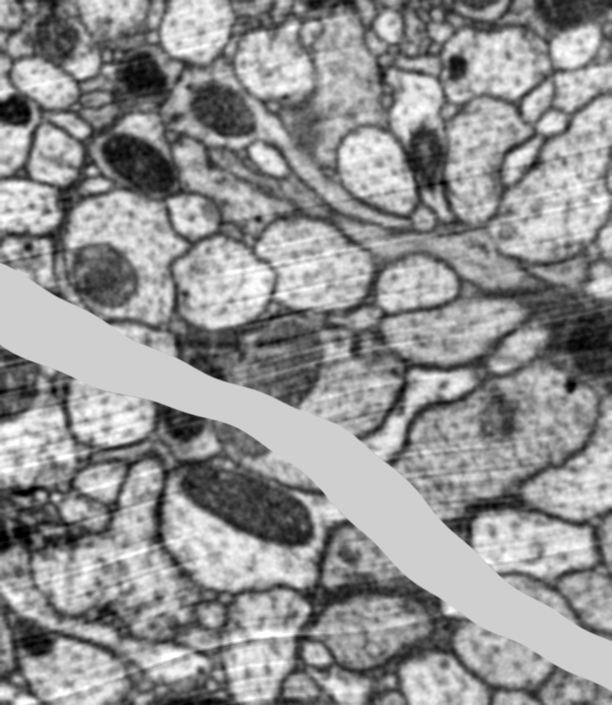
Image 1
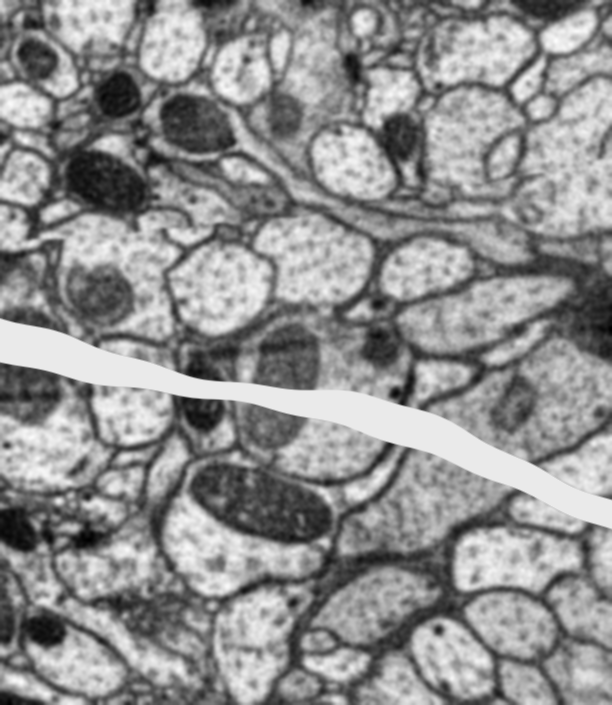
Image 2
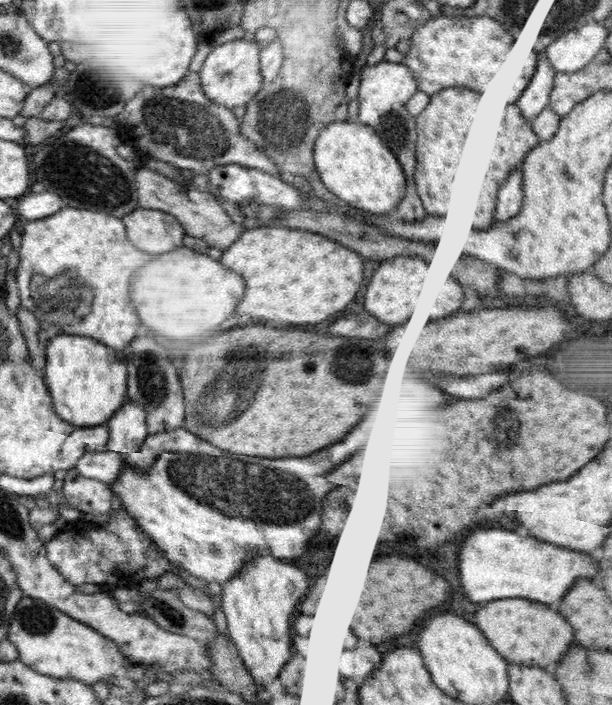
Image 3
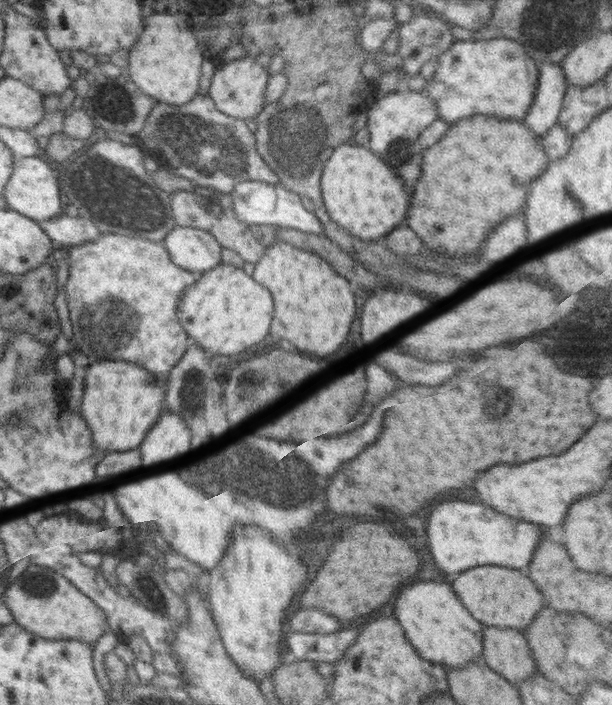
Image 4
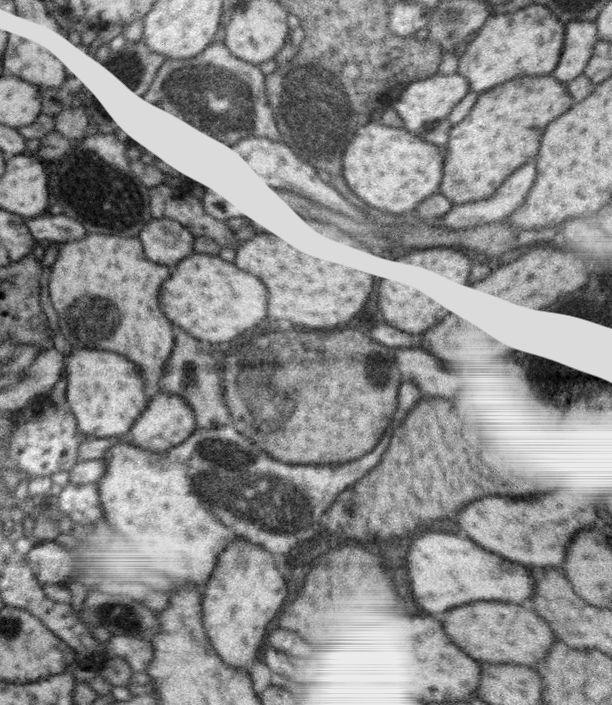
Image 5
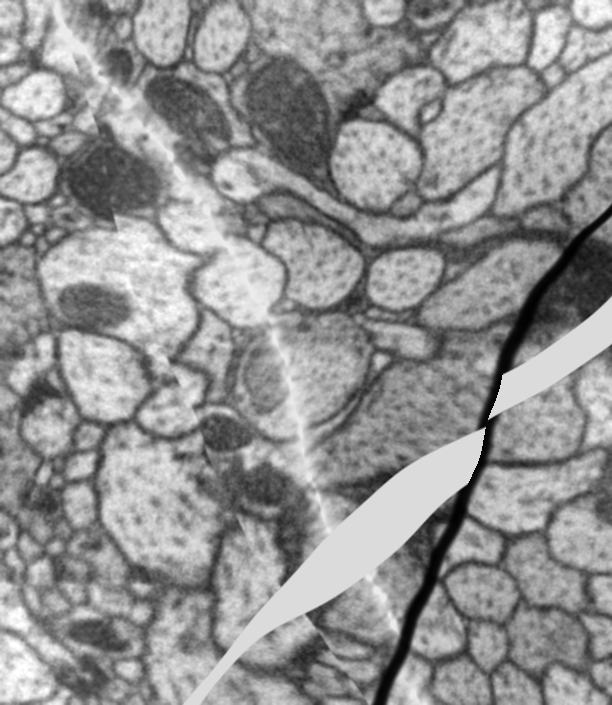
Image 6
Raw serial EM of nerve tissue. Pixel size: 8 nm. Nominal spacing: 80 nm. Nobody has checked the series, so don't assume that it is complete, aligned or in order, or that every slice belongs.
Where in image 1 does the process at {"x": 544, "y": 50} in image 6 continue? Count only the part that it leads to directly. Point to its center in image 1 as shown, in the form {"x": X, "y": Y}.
{"x": 538, "y": 101}

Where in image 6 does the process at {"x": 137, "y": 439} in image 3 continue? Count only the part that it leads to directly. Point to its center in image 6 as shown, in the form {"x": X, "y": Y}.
{"x": 177, "y": 409}

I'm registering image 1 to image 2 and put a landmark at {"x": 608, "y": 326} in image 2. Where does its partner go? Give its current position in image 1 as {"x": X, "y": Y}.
{"x": 583, "y": 345}

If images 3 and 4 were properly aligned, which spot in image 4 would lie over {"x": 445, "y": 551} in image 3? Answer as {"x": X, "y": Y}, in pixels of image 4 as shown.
{"x": 424, "y": 527}

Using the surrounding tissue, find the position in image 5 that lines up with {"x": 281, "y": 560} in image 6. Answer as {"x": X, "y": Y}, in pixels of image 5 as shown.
{"x": 277, "y": 582}

